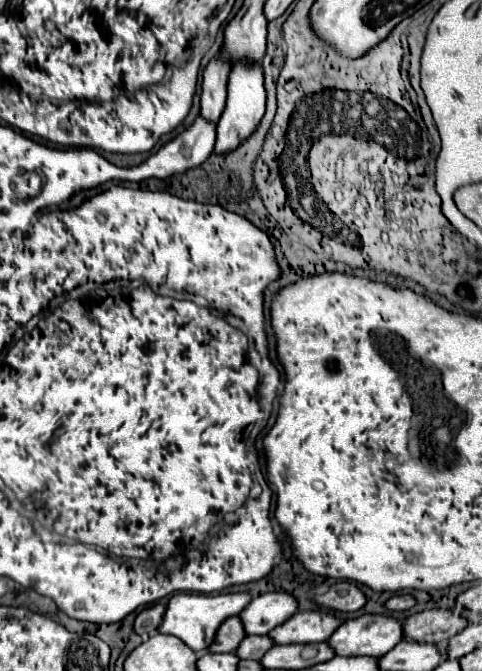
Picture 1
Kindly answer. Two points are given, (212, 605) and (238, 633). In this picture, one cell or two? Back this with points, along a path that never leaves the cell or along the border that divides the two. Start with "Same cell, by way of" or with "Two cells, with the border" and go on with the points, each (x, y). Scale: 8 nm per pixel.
Two cells, with the border (207, 652), (207, 649), (210, 648), (211, 643), (214, 641), (215, 633), (218, 633), (223, 621), (226, 621), (229, 617), (239, 616)

